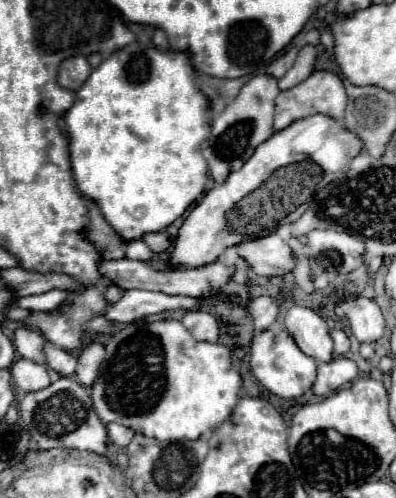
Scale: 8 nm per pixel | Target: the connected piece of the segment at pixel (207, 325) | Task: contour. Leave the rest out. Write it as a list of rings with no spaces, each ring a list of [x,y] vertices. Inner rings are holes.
[[[190,310],[184,314],[182,324],[196,340],[202,340],[202,342],[216,342],[218,340],[218,322],[208,312]]]

